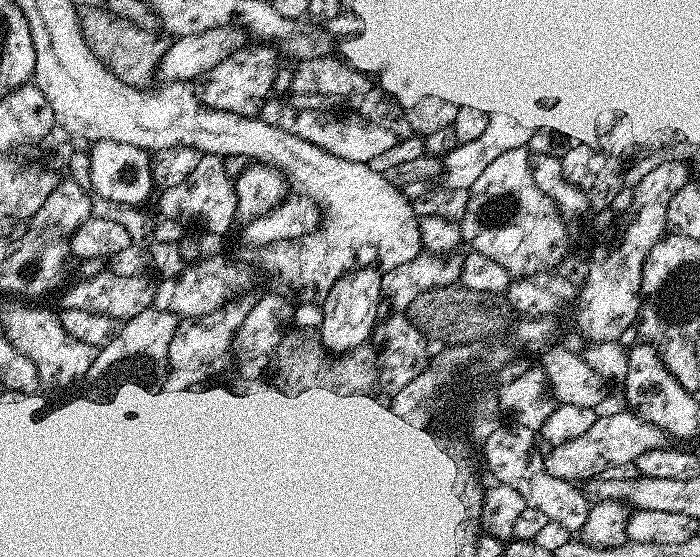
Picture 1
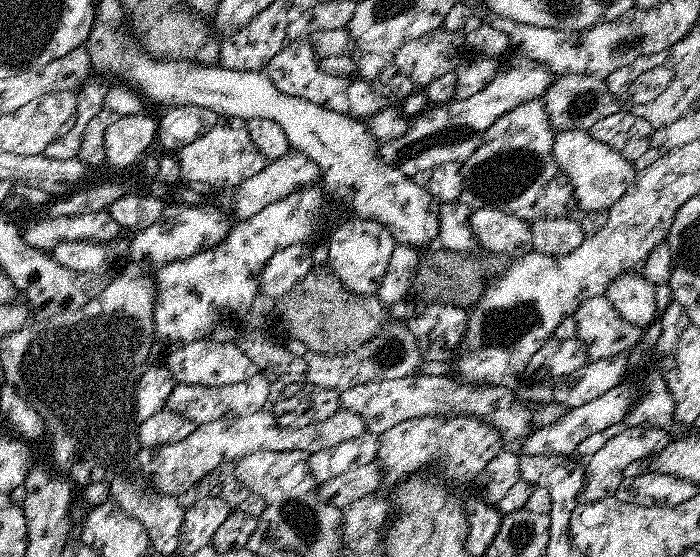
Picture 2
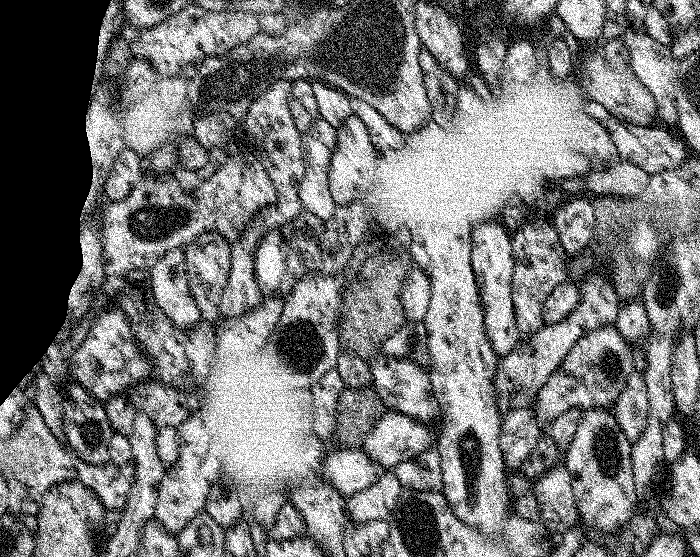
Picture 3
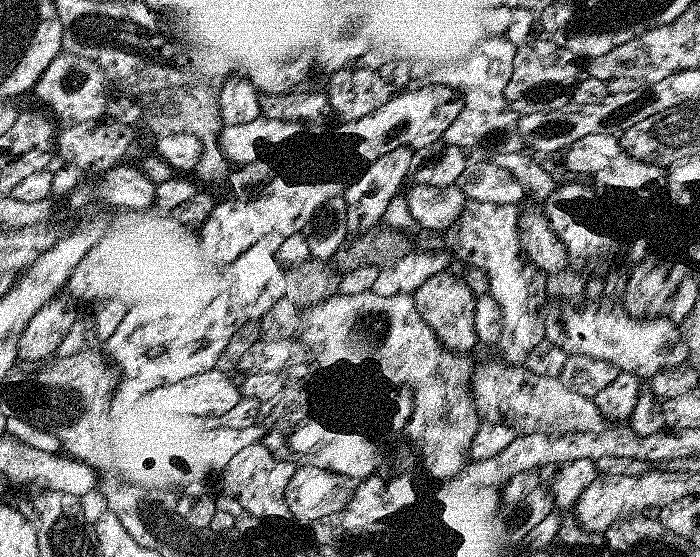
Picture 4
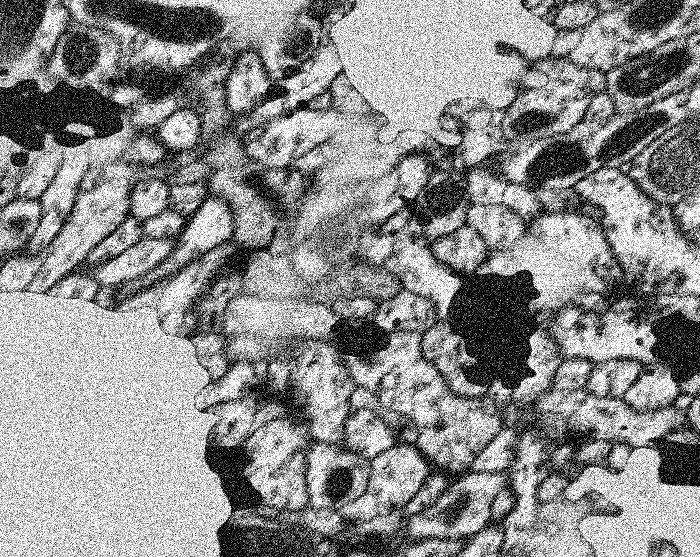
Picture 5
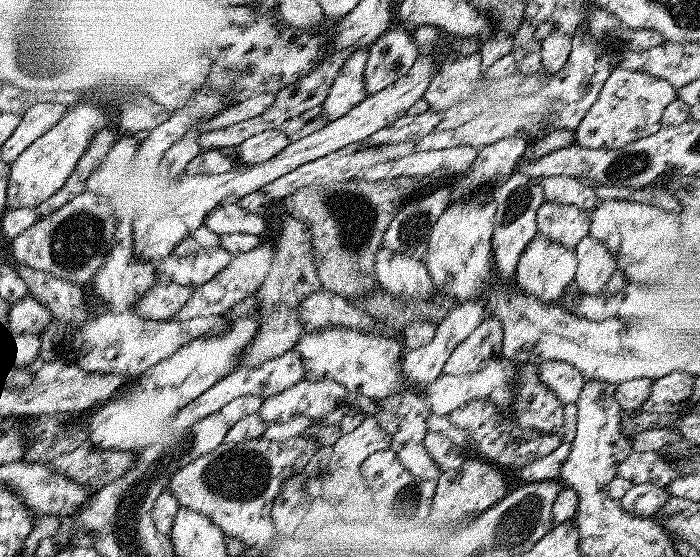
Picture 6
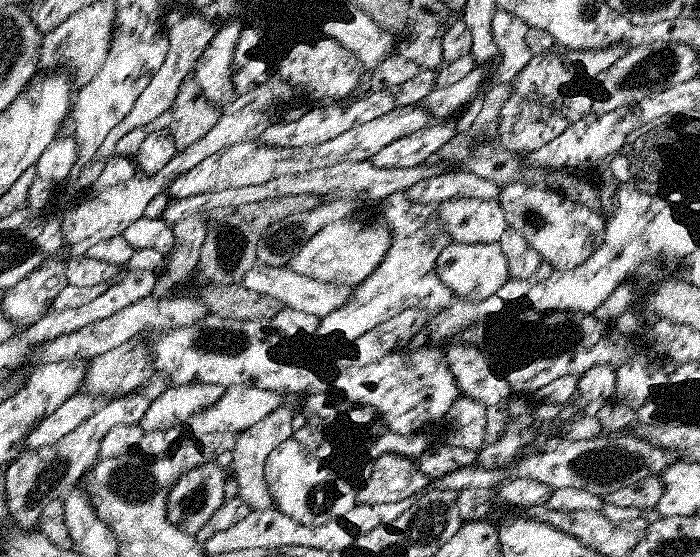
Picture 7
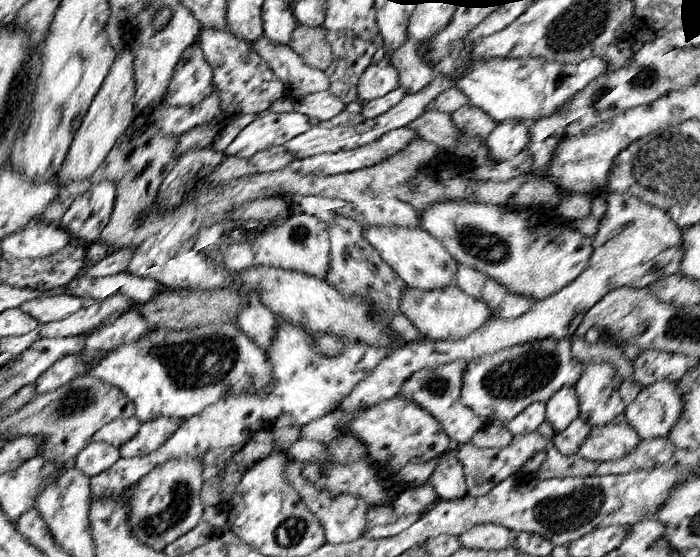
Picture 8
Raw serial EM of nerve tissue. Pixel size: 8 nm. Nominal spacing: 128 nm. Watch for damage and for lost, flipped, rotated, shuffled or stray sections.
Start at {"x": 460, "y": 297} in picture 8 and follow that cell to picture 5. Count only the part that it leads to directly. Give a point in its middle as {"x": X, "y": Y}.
{"x": 464, "y": 251}

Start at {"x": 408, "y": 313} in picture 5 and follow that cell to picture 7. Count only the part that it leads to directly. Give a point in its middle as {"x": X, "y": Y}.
{"x": 392, "y": 336}

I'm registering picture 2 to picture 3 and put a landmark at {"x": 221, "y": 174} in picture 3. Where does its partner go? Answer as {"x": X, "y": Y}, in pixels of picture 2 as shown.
{"x": 250, "y": 483}

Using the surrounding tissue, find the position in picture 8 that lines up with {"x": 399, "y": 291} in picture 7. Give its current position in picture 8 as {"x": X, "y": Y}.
{"x": 364, "y": 314}

